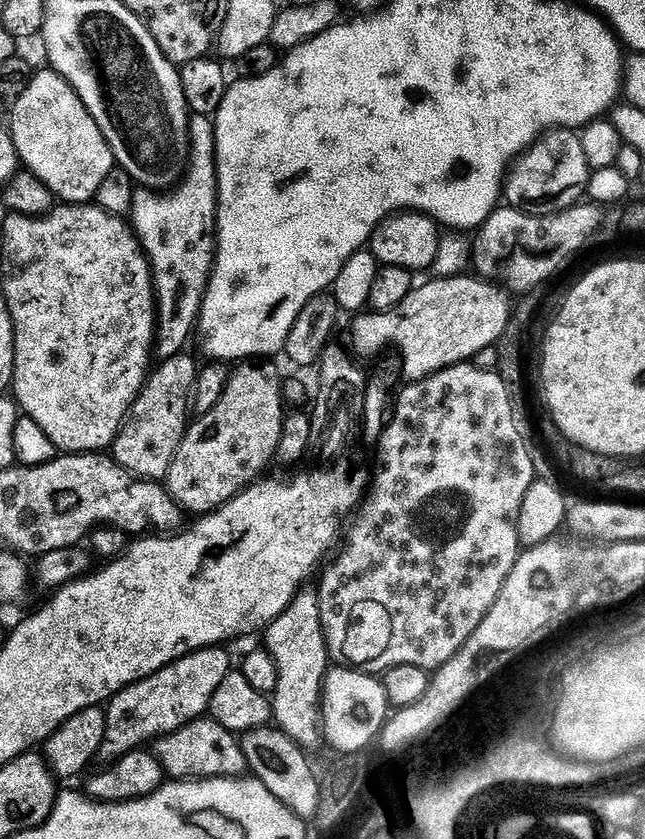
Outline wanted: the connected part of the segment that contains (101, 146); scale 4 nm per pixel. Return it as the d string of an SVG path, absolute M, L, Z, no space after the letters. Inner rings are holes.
M40 70L33 75L30 86L26 86L26 94L22 94L11 105L12 126L10 133L16 144L19 163L50 189L53 197L70 204L86 204L95 197L96 192L106 182L106 174L117 167L118 156L109 137L94 122L94 118L86 110L72 85L54 70Z

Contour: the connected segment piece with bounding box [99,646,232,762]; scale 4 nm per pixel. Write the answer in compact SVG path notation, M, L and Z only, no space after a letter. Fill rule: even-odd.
M222 646L200 649L168 664L162 670L124 688L106 706L106 734L99 759L115 762L128 752L137 751L149 740L169 736L182 726L203 717L211 707L214 691L232 670L230 656Z

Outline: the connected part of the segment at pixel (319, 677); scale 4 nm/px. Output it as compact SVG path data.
M315 591L297 592L292 605L268 625L266 635L268 650L276 662L276 691L271 697L275 723L294 743L309 744L319 734L315 728L321 724L321 690L330 669L319 595Z

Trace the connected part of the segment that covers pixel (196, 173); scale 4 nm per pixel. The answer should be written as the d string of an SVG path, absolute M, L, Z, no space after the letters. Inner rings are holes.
M192 116L191 120L190 120L190 163L187 165L186 175L184 177L184 179L180 182L179 186L174 191L171 191L169 194L157 194L155 191L152 191L152 190L137 191L136 198L135 198L134 202L132 203L132 211L130 213L130 223L133 227L136 235L139 236L140 243L144 245L144 254L145 254L145 256L148 257L148 261L152 265L152 275L154 277L154 287L156 289L156 295L158 297L158 339L155 341L155 344L154 344L154 348L155 348L154 352L155 352L155 355L157 357L159 357L159 359L161 361L169 360L170 357L172 357L172 356L181 355L181 353L183 353L185 351L185 349L187 349L184 347L187 346L188 339L190 339L192 336L192 328L193 328L193 332L194 332L194 325L197 323L197 321L199 321L200 308L204 304L204 293L208 291L208 281L212 279L212 270L213 270L213 267L216 262L216 245L218 243L218 233L216 231L216 210L217 210L217 207L218 207L218 193L216 191L216 126L215 126L215 123L213 123L213 121L211 119L209 119L209 117L207 117L207 116Z

